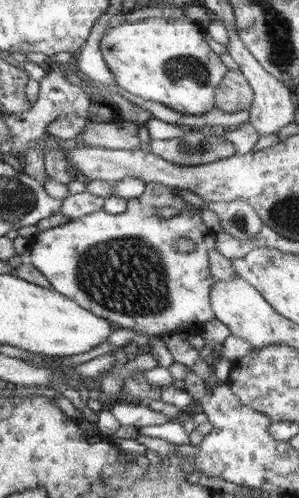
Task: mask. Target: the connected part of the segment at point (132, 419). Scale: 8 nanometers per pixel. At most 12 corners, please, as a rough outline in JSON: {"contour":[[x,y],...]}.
{"contour":[[142,403],[111,405],[122,425],[137,429],[175,418]]}

